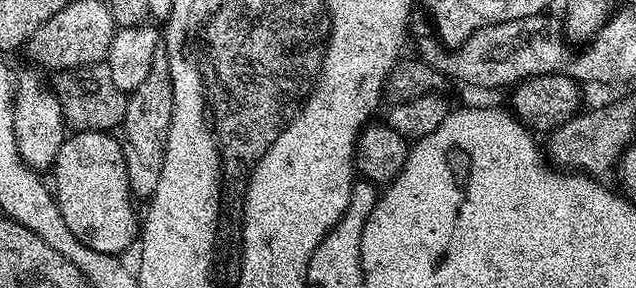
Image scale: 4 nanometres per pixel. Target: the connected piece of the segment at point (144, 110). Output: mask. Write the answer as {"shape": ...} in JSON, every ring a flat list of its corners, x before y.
{"shape":[[165,60,155,61,144,83,129,94,126,102,126,119,120,126,122,154,126,160,126,174,131,194,135,198,148,199,156,191,160,171,164,167,164,151,168,139,168,127,172,123,172,79]]}

